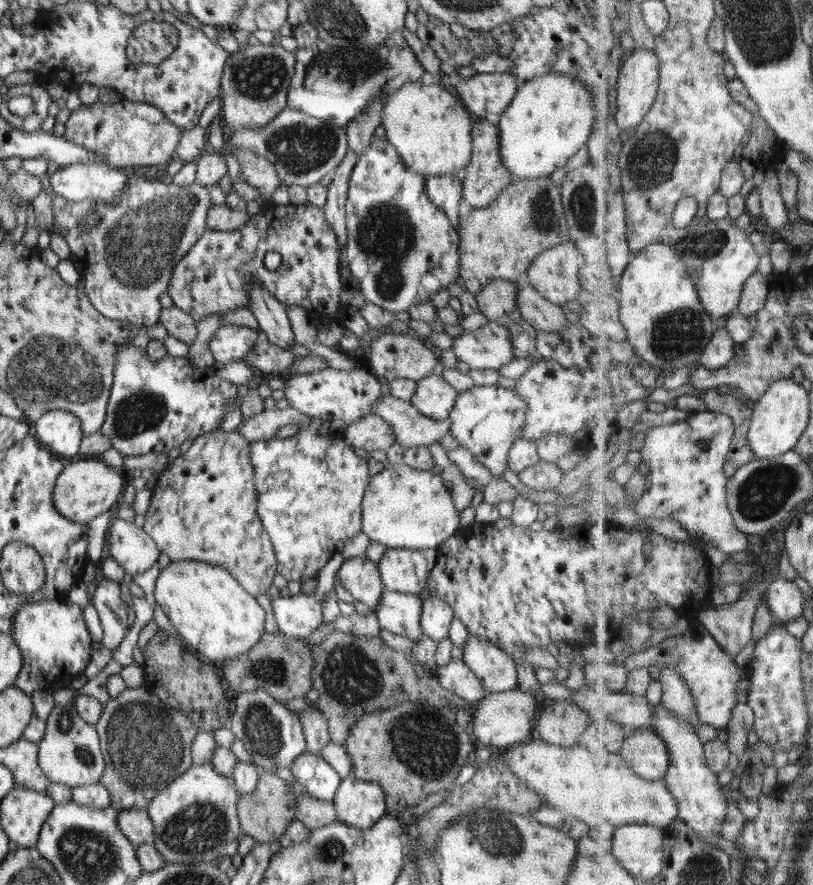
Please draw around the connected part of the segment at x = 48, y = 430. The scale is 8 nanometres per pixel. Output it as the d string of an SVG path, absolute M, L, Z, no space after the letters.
M64 410L46 412L31 424L31 431L49 451L64 457L75 456L84 438L79 418Z

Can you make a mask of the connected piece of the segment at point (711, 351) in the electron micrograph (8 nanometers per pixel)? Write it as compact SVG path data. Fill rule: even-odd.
M727 324L722 326L717 330L715 337L708 345L701 363L715 371L723 369L731 360L736 358L738 343L729 326Z

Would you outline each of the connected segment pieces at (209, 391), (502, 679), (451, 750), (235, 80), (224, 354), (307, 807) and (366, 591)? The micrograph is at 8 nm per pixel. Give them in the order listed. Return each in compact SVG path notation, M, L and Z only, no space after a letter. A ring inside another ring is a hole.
M132 340L117 346L115 359L110 400L101 429L102 433L110 438L112 448L120 452L122 457L140 457L152 451L168 454L174 448L186 447L198 436L217 430L228 412L230 402L232 406L241 405L243 402L243 397L238 391L239 384L216 376L216 365L200 370L195 369L186 356L174 357L164 354L160 358L152 358L146 348L134 347Z
M469 634L466 644L458 651L487 694L506 692L518 686L514 658L489 640Z
M411 698L382 711L367 713L349 730L345 749L353 764L353 777L382 787L390 814L418 805L424 798L451 789L462 766L468 764L475 751L465 728L458 724L455 709L437 709L424 701Z
M276 42L259 43L258 45L245 45L242 50L229 54L228 61L224 63L224 71L221 77L222 87L222 118L227 130L244 130L253 128L258 130L265 124L272 122L285 108L287 108L287 94L294 77L294 65L296 54L284 50L281 44Z
M237 323L222 325L209 342L216 365L246 357L255 347L259 335L258 331Z
M308 794L297 798L295 818L313 830L337 821L333 801L321 801Z
M365 554L346 559L336 572L337 582L349 590L354 599L364 602L372 611L377 610L385 590L379 575L379 566Z

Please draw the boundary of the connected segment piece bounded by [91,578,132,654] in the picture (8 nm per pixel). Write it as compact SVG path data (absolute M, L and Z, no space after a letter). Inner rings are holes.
M104 578L96 585L91 603L95 606L103 626L103 649L110 654L127 634L132 612L122 600L118 580Z

